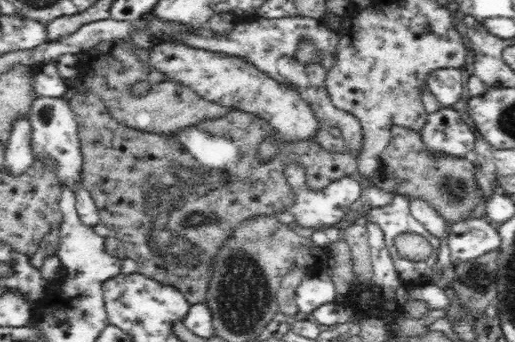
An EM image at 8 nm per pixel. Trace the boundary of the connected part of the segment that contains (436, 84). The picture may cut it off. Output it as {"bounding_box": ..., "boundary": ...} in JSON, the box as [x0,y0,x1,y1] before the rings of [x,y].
{"bounding_box":[425,68,462,108],"boundary":[[[460,68],[437,69],[427,77],[425,85],[444,108],[462,106],[462,71]]]}

